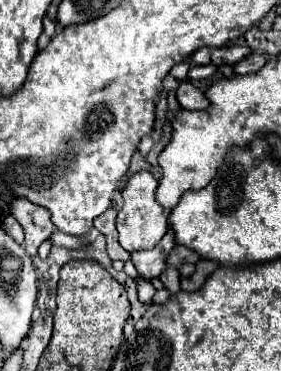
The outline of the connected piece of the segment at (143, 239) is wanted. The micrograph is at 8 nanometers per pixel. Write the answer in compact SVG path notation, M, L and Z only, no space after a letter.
M139 171L135 173L125 189L121 191L123 195L123 207L117 215L117 231L119 231L119 243L127 251L139 251L139 249L153 249L161 241L161 237L167 233L167 213L165 209L155 201L155 189L157 189L157 179L149 171Z

